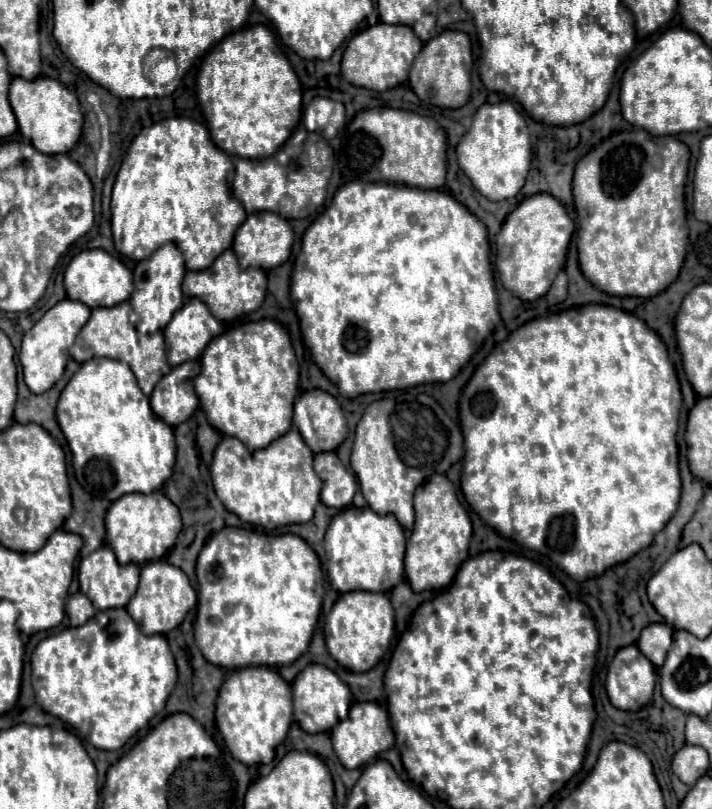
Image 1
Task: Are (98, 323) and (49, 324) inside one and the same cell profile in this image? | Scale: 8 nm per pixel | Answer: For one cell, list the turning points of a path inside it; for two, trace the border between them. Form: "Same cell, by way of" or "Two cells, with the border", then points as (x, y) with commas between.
Two cells, with the border (70, 357), (71, 346), (75, 343), (83, 326), (89, 321), (92, 309)

